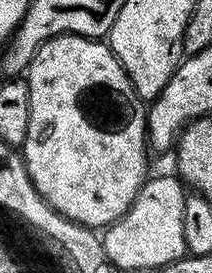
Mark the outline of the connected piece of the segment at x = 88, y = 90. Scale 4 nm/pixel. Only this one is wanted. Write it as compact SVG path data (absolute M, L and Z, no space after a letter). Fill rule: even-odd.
M69 35L54 37L36 50L28 68L28 80L32 115L28 119L28 135L20 146L20 152L36 191L40 191L42 198L56 211L81 225L105 227L119 221L148 180L148 109L132 87L118 56L102 39Z

